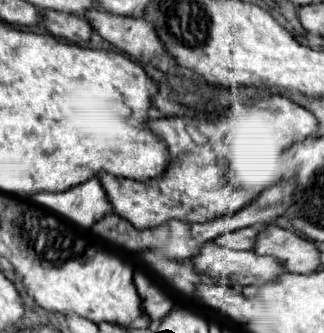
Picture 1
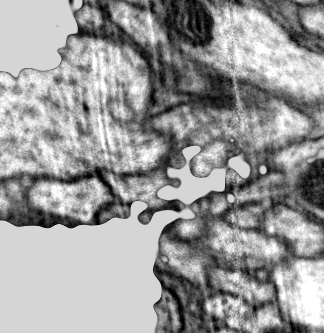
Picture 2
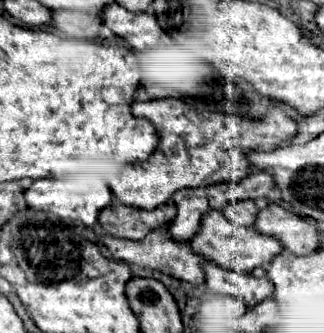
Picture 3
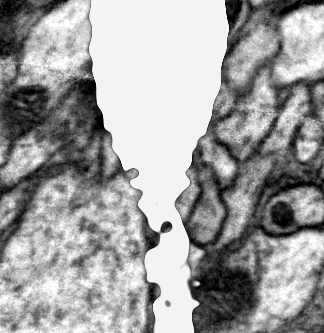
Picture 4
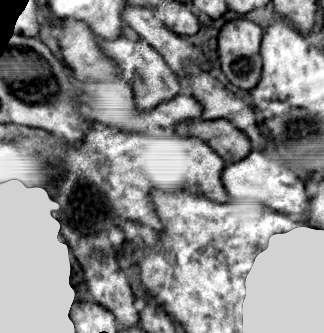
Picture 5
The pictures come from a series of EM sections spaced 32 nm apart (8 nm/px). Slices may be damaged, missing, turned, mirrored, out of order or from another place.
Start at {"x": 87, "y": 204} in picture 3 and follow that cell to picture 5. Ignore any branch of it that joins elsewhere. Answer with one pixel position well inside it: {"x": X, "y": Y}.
{"x": 263, "y": 179}

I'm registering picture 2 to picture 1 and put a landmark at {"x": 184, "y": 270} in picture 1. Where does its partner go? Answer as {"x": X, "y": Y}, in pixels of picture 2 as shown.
{"x": 199, "y": 252}

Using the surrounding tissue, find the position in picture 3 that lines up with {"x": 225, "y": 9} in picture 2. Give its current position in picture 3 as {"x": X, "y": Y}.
{"x": 222, "y": 1}

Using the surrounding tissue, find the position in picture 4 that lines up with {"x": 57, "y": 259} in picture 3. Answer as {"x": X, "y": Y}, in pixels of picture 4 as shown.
{"x": 232, "y": 291}

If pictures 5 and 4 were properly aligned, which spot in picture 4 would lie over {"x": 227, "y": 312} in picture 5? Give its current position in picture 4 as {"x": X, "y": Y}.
{"x": 41, "y": 270}

